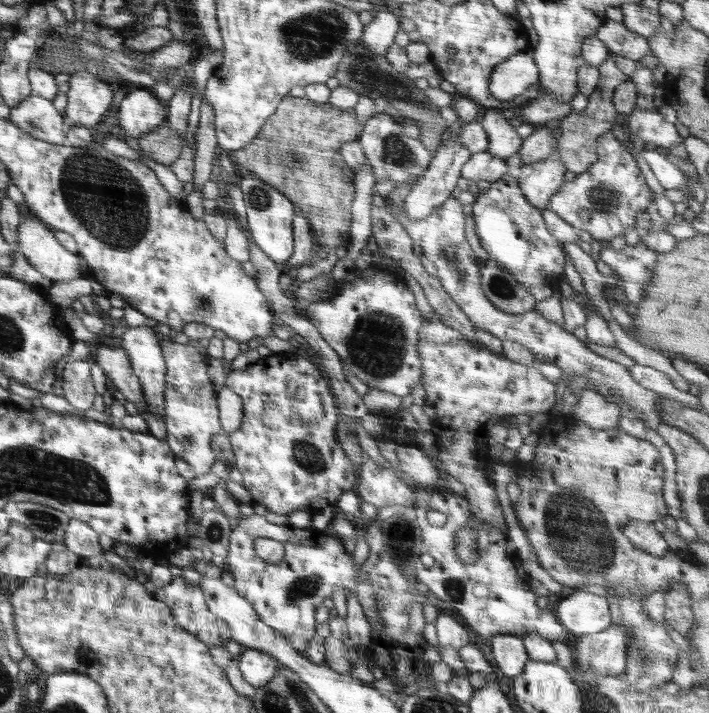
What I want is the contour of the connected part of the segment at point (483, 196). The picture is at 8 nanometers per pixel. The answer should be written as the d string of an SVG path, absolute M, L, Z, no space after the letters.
M510 174L498 178L486 192L479 193L473 201L472 218L481 246L495 260L507 269L536 302L542 302L559 290L564 277L566 253L564 246L553 236L543 219L543 210L530 204L522 195L518 179Z

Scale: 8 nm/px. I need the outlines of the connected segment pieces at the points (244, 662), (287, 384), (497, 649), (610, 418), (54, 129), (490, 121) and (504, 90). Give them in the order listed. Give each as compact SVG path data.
M243 649L237 657L238 668L244 680L256 689L274 678L280 663L269 654L256 649Z
M273 353L260 357L242 370L229 370L225 381L226 386L240 396L243 406L242 422L237 430L229 434L229 442L234 456L234 466L242 475L242 485L252 497L253 504L264 505L269 513L288 515L298 511L318 512L327 507L334 507L342 493L352 490L358 484L358 476L353 465L338 447L336 427L338 427L338 412L335 397L329 388L329 379L322 373L319 366L294 353Z
M496 634L491 638L492 656L500 670L508 677L520 676L529 660L522 637Z
M588 388L582 391L578 403L570 414L586 425L590 425L593 431L618 427L618 420L624 415L616 403Z
M33 93L12 108L8 119L34 138L59 145L65 140L64 117L57 112L53 102L38 94Z
M488 109L480 120L488 133L488 152L505 159L519 152L524 139L516 133L516 121L506 119L496 109Z
M530 50L510 56L497 64L491 74L489 90L494 98L508 101L538 83L538 67Z

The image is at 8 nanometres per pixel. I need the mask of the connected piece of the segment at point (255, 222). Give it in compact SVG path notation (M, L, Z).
M252 174L239 177L237 185L242 190L248 228L255 246L264 251L275 263L281 266L286 264L294 249L293 220L298 210L280 191Z

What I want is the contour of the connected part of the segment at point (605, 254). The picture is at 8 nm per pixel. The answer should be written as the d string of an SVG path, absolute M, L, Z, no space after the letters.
M639 244L636 247L634 246L624 246L622 250L614 250L614 248L603 248L600 251L600 260L604 264L608 264L614 272L616 272L616 278L620 278L624 286L624 294L626 298L633 302L633 304L638 304L642 299L644 299L644 293L646 293L646 285L652 277L652 267L654 263L658 260L658 253L650 248L647 248L645 245Z

